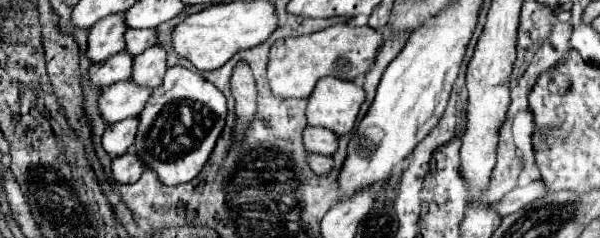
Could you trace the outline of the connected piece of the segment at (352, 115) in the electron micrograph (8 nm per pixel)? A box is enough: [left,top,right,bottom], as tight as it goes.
[308,77,366,135]

